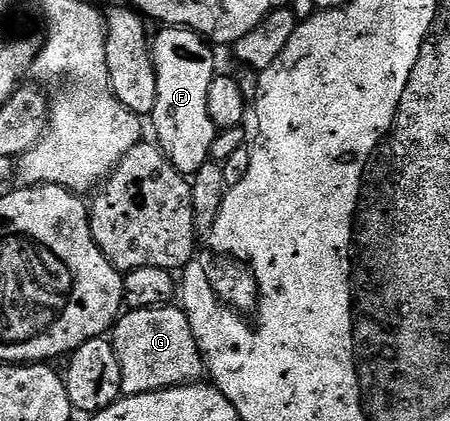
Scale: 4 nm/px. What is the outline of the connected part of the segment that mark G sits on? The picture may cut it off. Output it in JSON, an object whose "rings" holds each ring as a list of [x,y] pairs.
{"rings":[[[180,305],[122,313],[111,331],[111,341],[121,369],[122,395],[150,394],[172,386],[187,386],[206,373],[205,359]]]}

